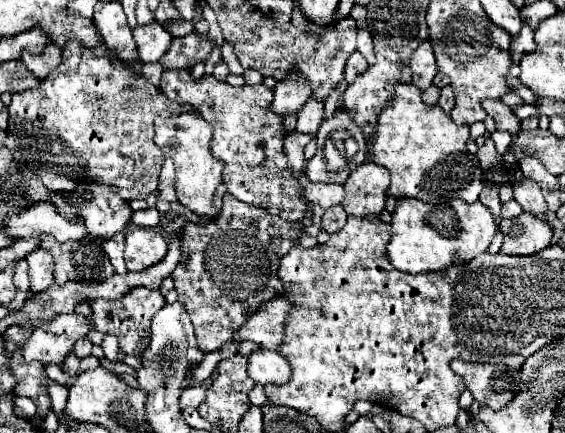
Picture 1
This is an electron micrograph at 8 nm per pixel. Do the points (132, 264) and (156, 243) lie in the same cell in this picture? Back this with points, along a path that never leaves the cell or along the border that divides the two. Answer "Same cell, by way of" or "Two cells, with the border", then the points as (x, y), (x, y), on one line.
Same cell, by way of (146, 257)

